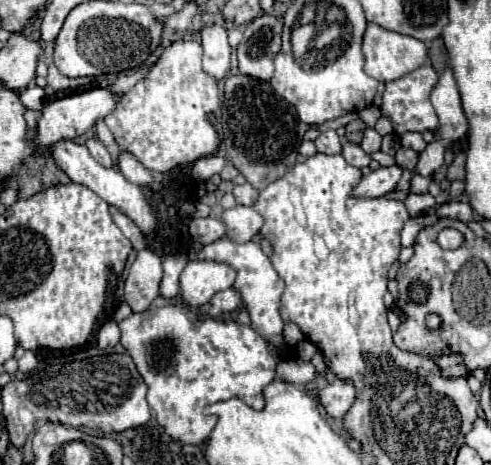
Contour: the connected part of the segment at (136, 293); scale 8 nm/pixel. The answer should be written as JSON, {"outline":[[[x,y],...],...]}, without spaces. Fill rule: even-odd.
{"outline":[[[138,251],[136,261],[132,263],[126,287],[124,301],[132,307],[132,311],[146,311],[150,303],[160,295],[162,281],[162,261],[152,251]]]}

